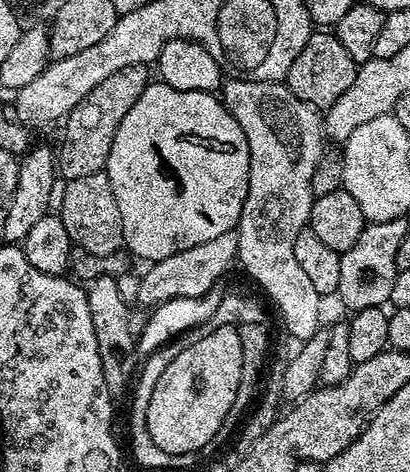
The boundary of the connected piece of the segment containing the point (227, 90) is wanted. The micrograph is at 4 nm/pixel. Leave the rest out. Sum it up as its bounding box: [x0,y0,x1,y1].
[222,78,326,342]

